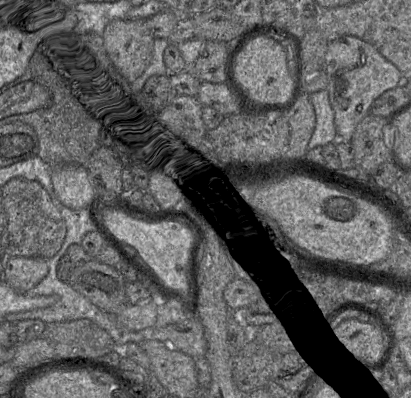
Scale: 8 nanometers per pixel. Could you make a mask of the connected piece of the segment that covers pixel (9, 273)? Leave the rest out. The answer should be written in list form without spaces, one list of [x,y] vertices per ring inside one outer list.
[[[7,257],[4,281],[16,292],[24,294],[40,283],[49,272],[48,261],[42,257]]]

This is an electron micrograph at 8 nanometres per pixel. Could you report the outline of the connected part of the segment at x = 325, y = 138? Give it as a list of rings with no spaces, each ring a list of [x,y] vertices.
[[[327,89],[309,94],[315,113],[315,127],[308,142],[308,150],[337,141],[334,112],[330,105]]]

